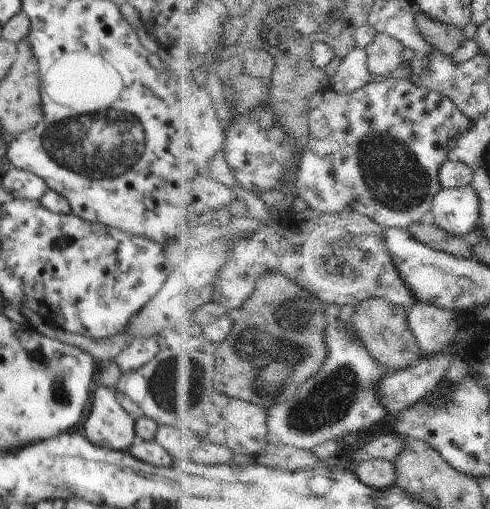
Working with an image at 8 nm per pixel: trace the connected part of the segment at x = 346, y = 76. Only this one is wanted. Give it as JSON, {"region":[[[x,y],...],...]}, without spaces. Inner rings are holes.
{"region":[[[358,46],[342,60],[337,74],[332,77],[330,86],[338,93],[351,94],[365,88],[375,79],[368,65],[368,49]]]}

